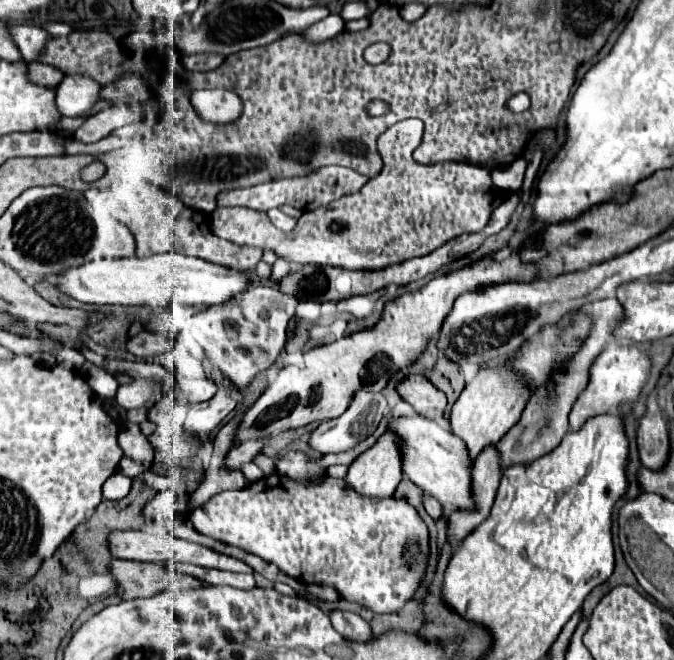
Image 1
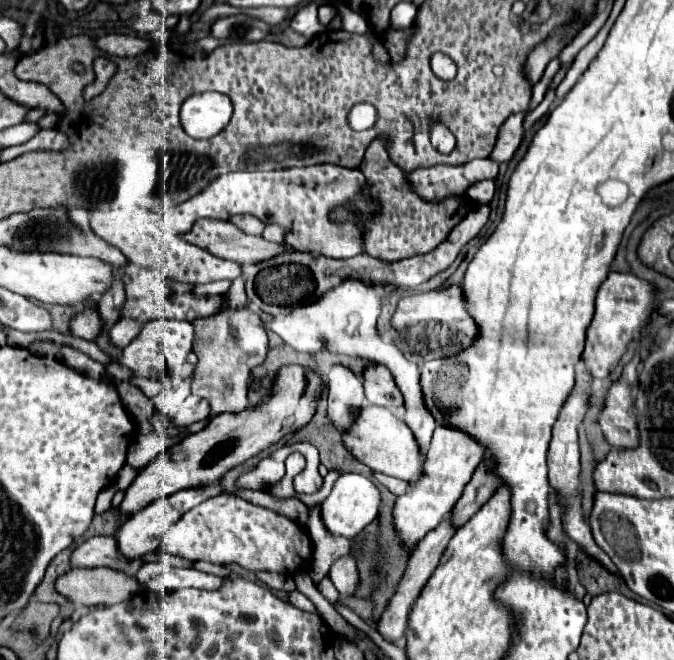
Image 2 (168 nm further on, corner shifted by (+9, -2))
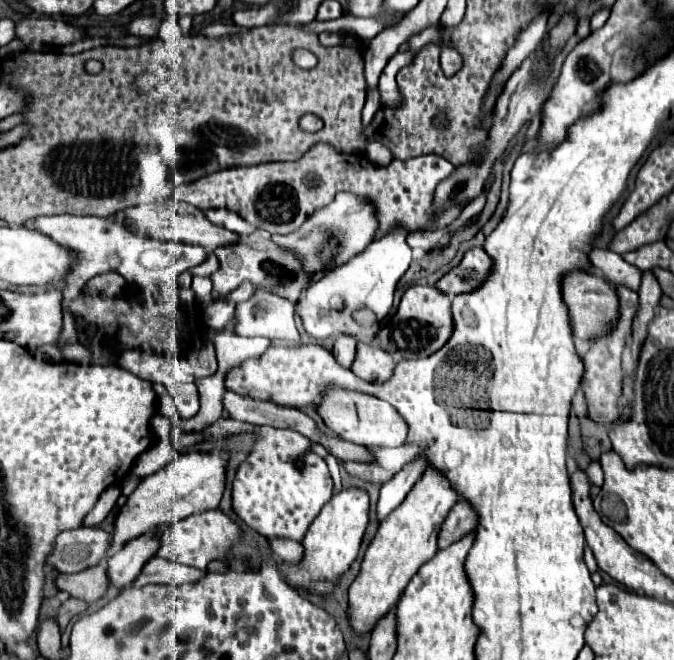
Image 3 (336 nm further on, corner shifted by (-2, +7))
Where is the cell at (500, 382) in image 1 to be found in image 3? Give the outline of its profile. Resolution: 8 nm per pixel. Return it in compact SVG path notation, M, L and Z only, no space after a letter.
M429 469L415 483L407 501L403 501L381 525L371 541L357 579L349 587L349 607L347 617L349 625L357 635L371 633L379 619L383 619L403 595L407 583L437 553L437 533L439 523L443 523L447 511L459 501L453 487L443 479L435 469Z

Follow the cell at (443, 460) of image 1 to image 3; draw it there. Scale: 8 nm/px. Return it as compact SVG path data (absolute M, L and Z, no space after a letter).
M329 385L321 397L321 403L317 405L317 413L335 435L357 445L399 447L407 439L407 425L403 423L403 419L399 419L399 413L387 401L361 391L349 391L337 385Z

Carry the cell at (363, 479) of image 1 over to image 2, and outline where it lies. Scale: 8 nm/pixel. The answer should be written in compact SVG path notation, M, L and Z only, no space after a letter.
M346 472L334 482L330 496L322 502L322 520L330 532L352 538L354 534L358 534L362 528L366 528L376 518L378 508L380 508L378 486L368 476Z

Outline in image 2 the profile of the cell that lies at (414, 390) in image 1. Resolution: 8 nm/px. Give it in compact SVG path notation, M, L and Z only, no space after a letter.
M370 364L364 372L364 388L366 388L366 398L376 404L390 408L394 412L404 412L404 396L390 374L390 370L382 364Z

